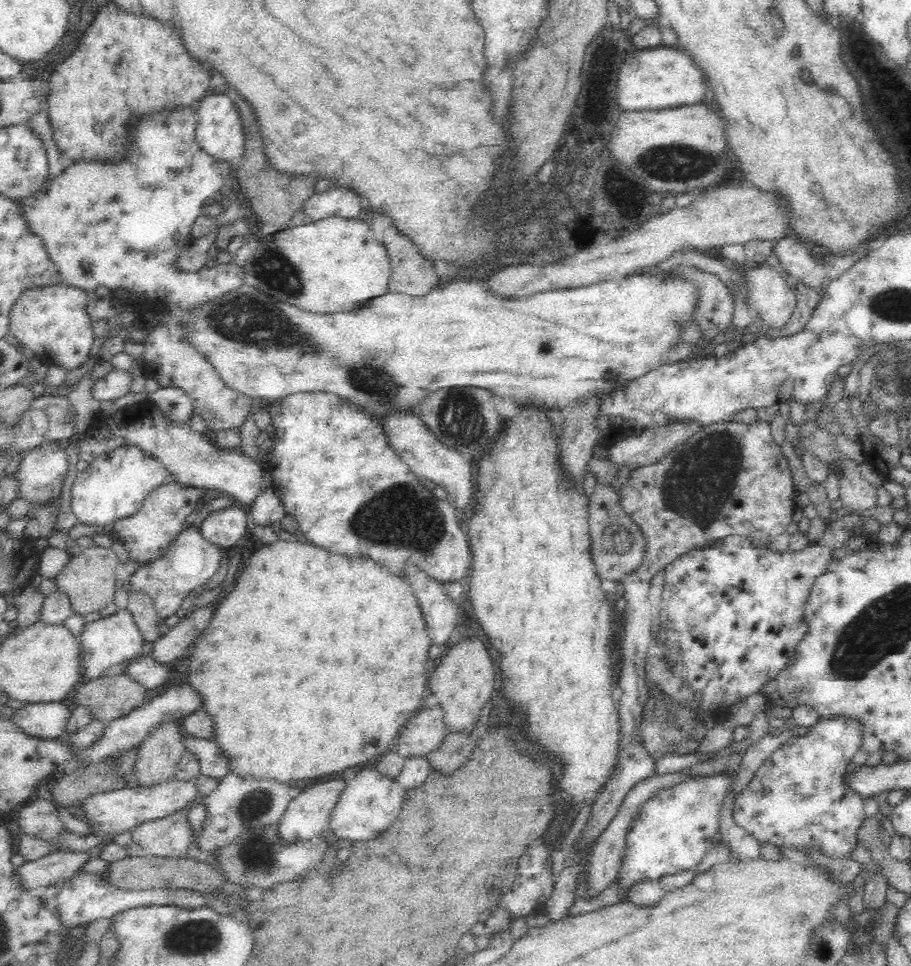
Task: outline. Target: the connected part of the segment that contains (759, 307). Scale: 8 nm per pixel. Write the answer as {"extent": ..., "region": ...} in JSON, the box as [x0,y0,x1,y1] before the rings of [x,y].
{"extent":[746,264,797,330],"region":[[[767,264],[746,266],[749,305],[755,318],[765,329],[782,330],[797,306],[795,289]]]}

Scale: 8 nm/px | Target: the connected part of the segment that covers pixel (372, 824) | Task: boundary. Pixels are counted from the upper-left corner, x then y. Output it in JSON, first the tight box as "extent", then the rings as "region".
{"extent":[328,770,404,840],"region":[[[362,770],[356,774],[354,780],[345,787],[334,808],[330,811],[328,826],[334,832],[336,838],[348,838],[348,840],[370,840],[380,836],[390,824],[396,820],[402,804],[404,788],[394,779],[383,776],[379,770],[368,772]]]}

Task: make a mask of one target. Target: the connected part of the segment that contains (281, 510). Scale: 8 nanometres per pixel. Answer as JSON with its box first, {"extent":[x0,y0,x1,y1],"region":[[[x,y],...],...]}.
{"extent":[246,485,285,527],"region":[[[272,485],[266,486],[266,488],[256,493],[253,502],[250,503],[250,508],[246,512],[252,527],[279,522],[285,514],[285,508],[279,494]]]}

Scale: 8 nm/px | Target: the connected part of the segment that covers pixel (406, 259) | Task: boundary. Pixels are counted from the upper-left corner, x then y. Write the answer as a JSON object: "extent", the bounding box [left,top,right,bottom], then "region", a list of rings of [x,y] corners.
{"extent":[382,226,438,294],"region":[[[386,226],[382,230],[382,240],[388,248],[388,254],[390,262],[392,262],[392,274],[390,274],[390,290],[402,290],[402,292],[408,292],[408,294],[424,294],[427,290],[430,290],[434,284],[438,284],[438,276],[432,272],[430,268],[430,262],[418,262],[420,260],[419,248],[416,248],[416,244],[398,228],[398,226]]]}

